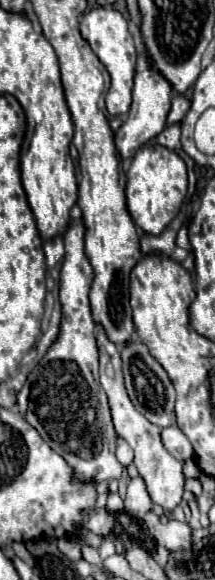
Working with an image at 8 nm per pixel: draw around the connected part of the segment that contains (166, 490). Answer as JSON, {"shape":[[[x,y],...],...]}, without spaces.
{"shape":[[[101,324],[95,326],[97,328],[97,348],[99,348],[99,374],[101,374],[101,386],[105,388],[107,392],[107,398],[109,398],[109,406],[111,406],[111,416],[113,416],[113,424],[115,424],[115,430],[117,434],[133,448],[135,452],[135,466],[141,474],[141,478],[145,480],[147,484],[147,492],[151,496],[151,500],[159,506],[165,508],[165,512],[173,512],[173,508],[181,502],[181,496],[183,496],[183,482],[185,482],[185,476],[183,476],[183,464],[173,458],[163,442],[161,442],[161,428],[151,424],[141,412],[135,410],[135,406],[131,404],[129,396],[127,396],[127,390],[125,390],[125,384],[123,384],[123,372],[121,372],[121,354],[119,354],[119,348],[107,338],[105,330]]]}

